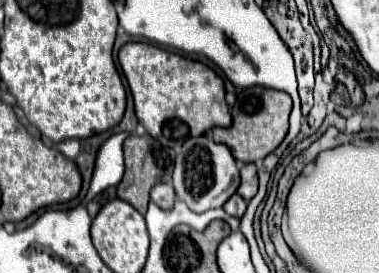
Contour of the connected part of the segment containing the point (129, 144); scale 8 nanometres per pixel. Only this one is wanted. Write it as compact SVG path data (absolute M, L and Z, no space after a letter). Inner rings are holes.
M128 135L124 145L124 159L126 159L126 173L124 179L118 185L118 197L128 201L132 207L136 207L142 215L146 213L146 205L150 201L150 189L156 185L156 181L170 181L172 167L174 167L174 151L162 147L154 137L146 135ZM160 167L160 177L158 177Z

